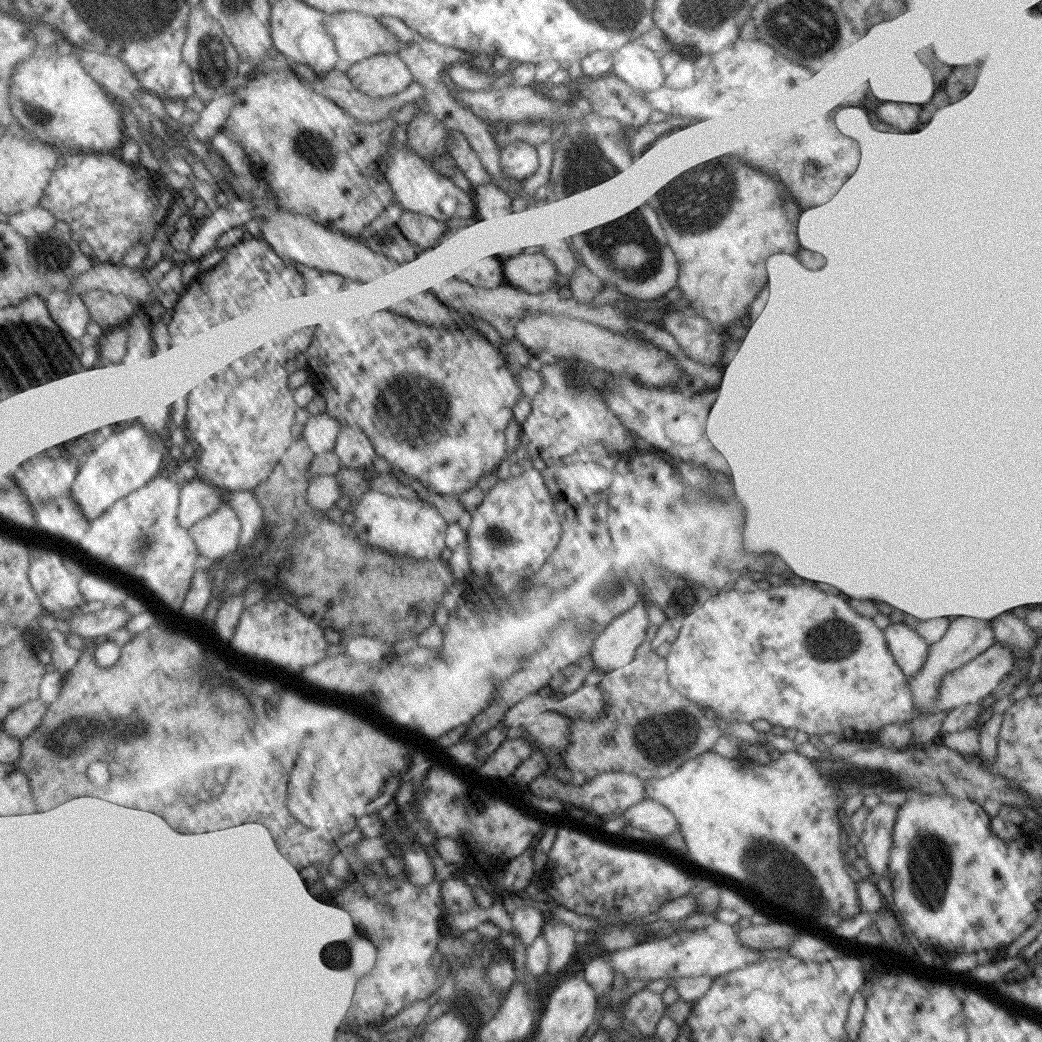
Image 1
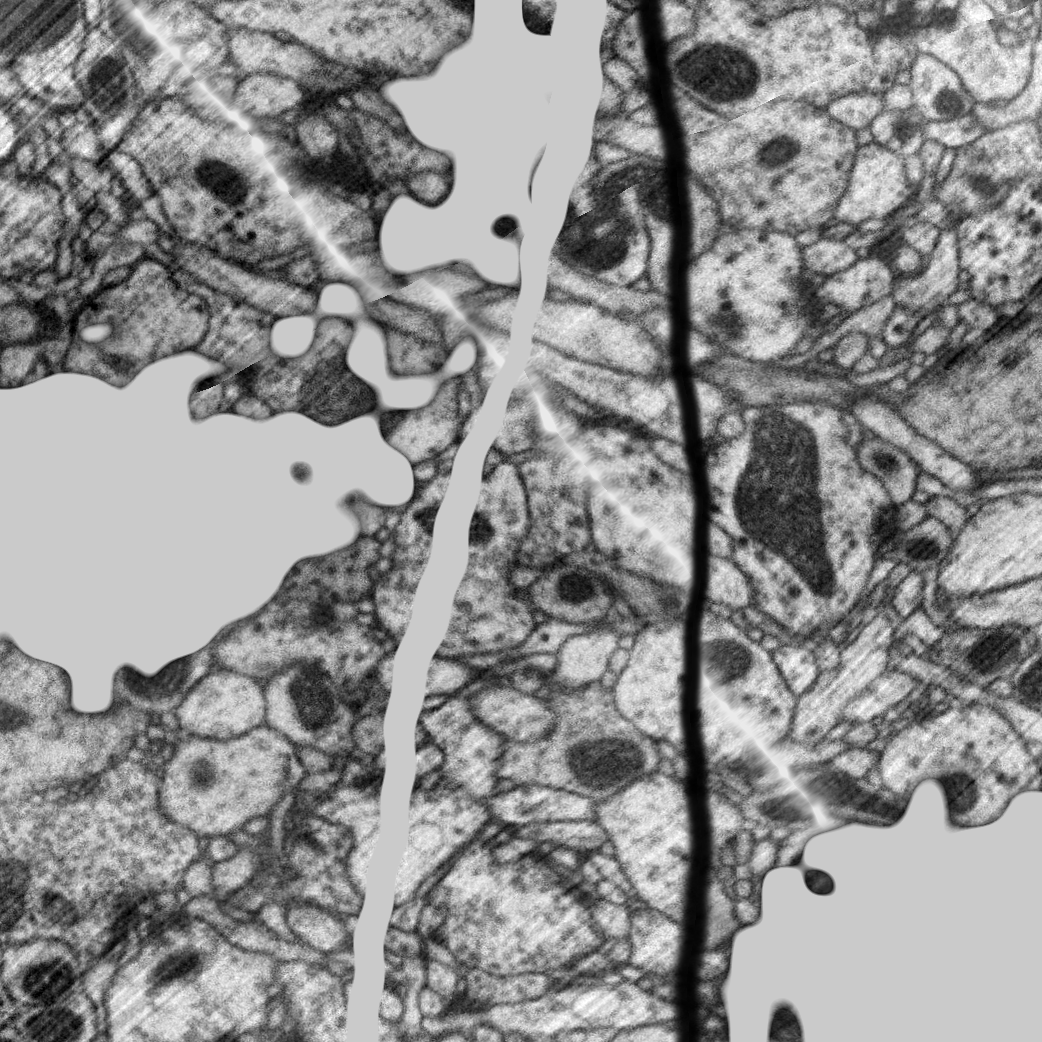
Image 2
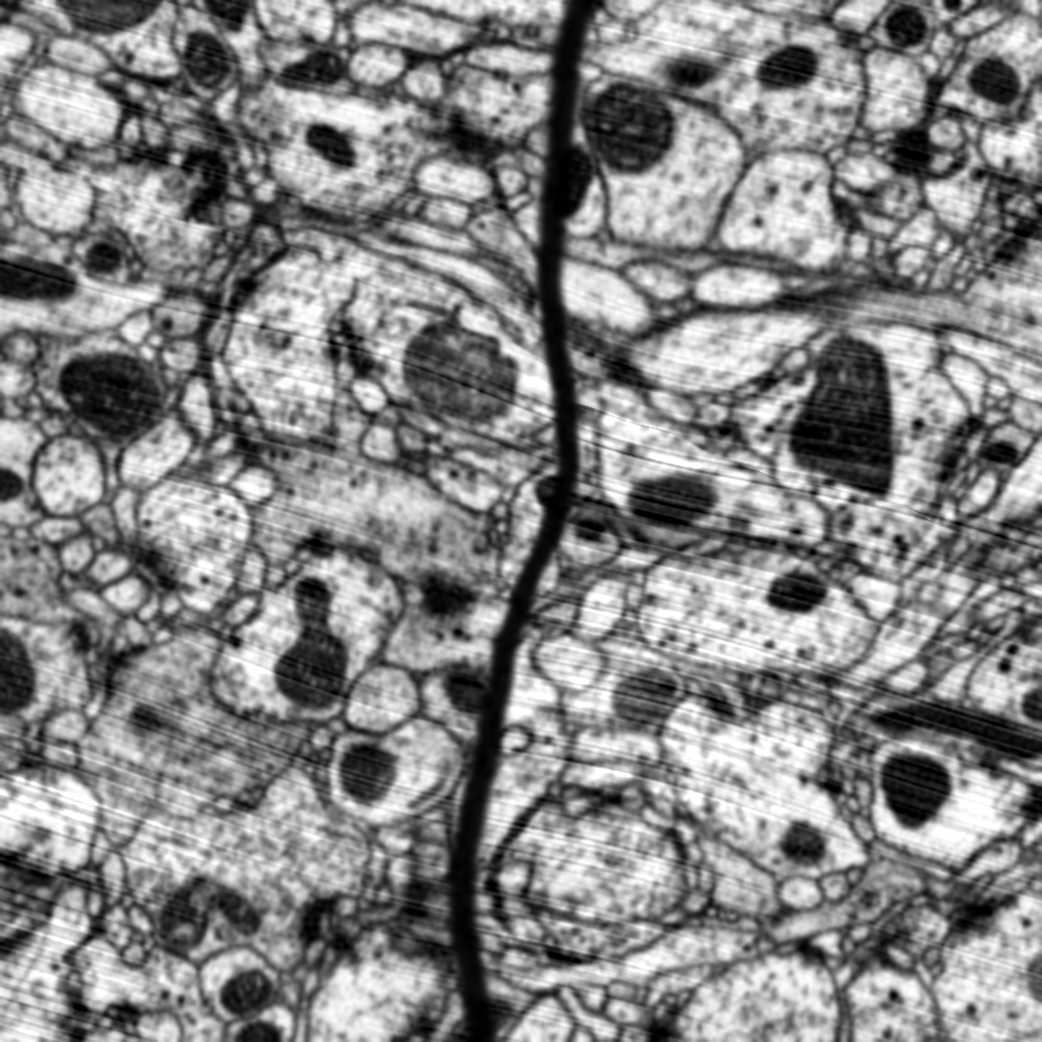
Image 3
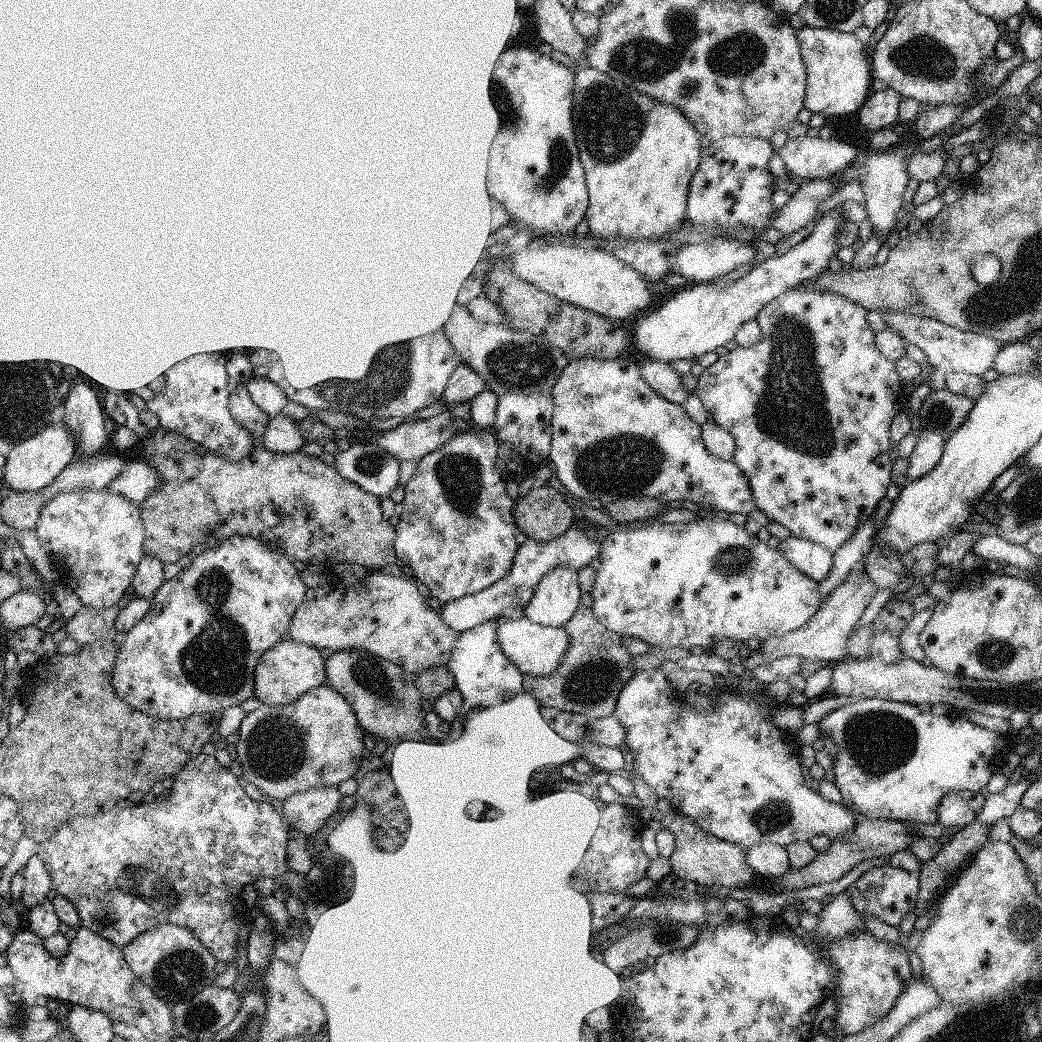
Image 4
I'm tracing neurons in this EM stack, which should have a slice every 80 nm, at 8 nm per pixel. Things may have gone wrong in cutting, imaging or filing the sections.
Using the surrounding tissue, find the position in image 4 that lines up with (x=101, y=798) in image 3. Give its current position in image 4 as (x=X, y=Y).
(x=17, y=801)

